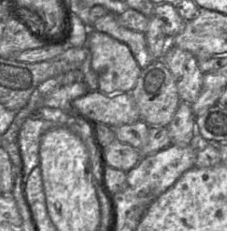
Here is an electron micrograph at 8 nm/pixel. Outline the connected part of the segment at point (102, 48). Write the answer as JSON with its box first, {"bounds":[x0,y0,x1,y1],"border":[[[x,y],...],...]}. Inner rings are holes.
{"bounds":[86,29,141,95],"border":[[[94,29],[89,30],[86,46],[92,56],[92,69],[98,78],[98,90],[107,95],[131,93],[136,85],[141,68],[133,57],[130,48],[110,35]]]}

